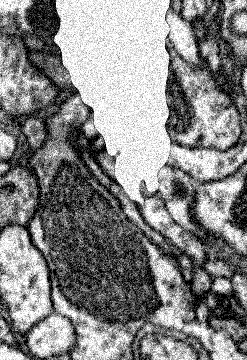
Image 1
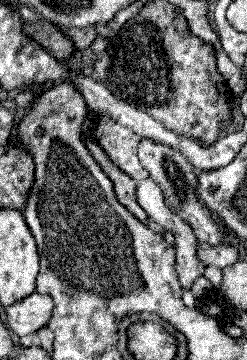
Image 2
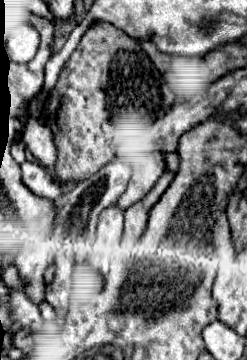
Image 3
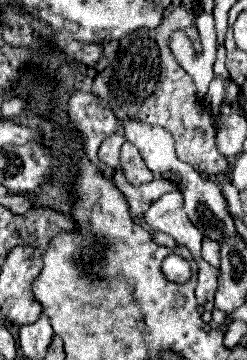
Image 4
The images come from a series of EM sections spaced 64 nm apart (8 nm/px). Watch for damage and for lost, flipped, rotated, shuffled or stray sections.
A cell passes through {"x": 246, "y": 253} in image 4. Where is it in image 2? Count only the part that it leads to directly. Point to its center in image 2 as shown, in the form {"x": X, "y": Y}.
{"x": 178, "y": 182}

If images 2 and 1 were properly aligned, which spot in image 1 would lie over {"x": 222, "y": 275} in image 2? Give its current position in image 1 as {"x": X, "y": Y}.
{"x": 235, "y": 287}

